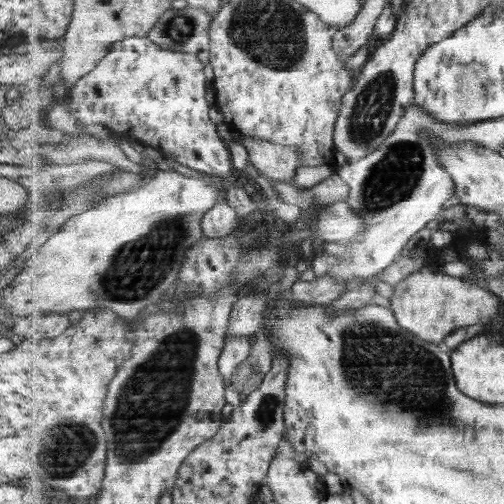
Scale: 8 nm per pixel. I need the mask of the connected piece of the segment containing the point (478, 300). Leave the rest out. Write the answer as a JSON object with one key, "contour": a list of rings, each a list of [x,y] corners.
{"contour":[[[427,269],[419,270],[417,273],[405,278],[403,282],[394,288],[393,296],[390,299],[391,307],[401,326],[405,327],[409,332],[413,332],[419,338],[438,345],[443,345],[446,337],[453,334],[457,329],[473,325],[484,325],[495,320],[501,301],[503,300],[489,292],[477,280],[453,278],[453,276],[447,276],[443,272],[431,272]]]}

